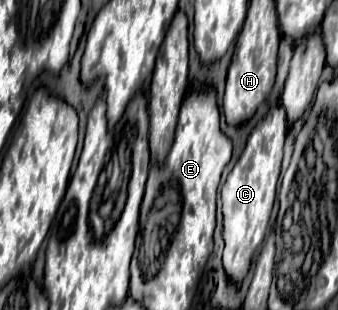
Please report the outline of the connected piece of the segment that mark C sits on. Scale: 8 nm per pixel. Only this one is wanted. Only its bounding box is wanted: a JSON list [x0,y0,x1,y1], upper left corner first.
[221,108,287,286]

